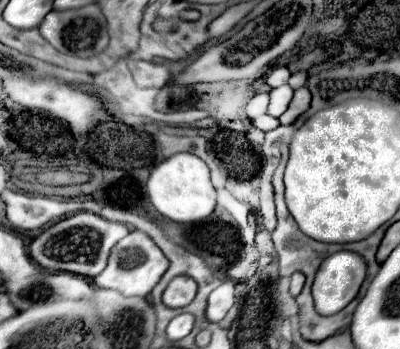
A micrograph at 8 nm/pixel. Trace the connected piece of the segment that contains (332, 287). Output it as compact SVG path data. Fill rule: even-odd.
M336 252L328 256L312 284L316 312L332 316L346 308L358 294L366 278L366 260L356 252Z

